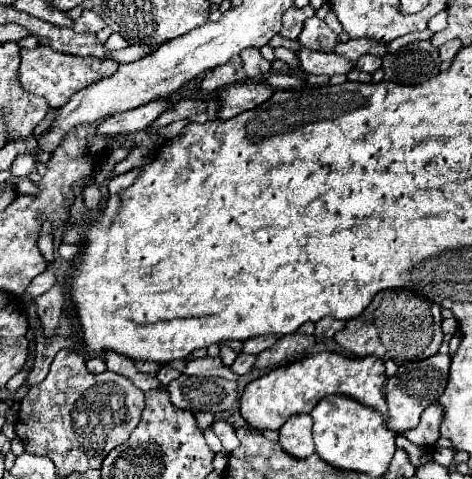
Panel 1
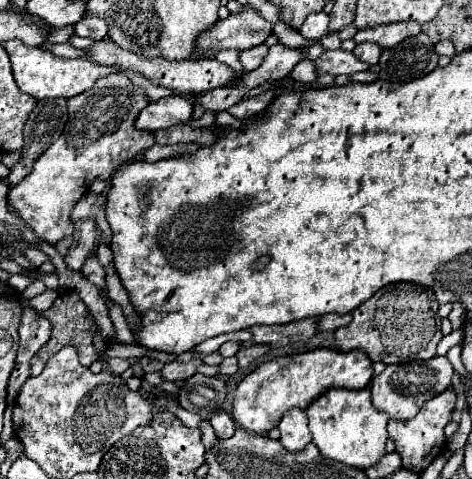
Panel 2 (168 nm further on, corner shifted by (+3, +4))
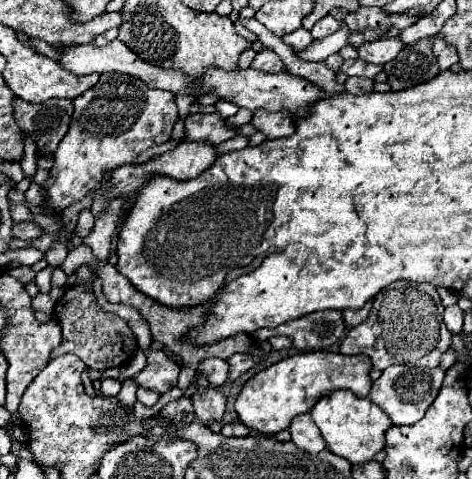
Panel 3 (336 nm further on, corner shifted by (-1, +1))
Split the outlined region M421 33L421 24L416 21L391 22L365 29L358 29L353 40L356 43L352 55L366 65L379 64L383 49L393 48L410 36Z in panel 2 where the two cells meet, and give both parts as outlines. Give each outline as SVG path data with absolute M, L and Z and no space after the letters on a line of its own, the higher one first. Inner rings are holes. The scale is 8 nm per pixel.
M416 21L391 22L365 29L358 29L353 40L356 44L370 42L381 46L383 49L393 48L399 42L410 36L421 33L421 24Z
M362 42L361 44L356 44L355 48L352 50L352 55L362 62L366 62L366 65L372 66L379 64L383 48L377 44L370 42Z

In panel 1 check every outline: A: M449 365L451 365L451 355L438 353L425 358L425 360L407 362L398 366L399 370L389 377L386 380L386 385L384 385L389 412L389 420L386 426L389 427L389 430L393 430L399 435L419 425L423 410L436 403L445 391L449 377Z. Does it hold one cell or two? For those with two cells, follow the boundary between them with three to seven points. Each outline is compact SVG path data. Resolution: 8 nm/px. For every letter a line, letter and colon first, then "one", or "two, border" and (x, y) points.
A: one

